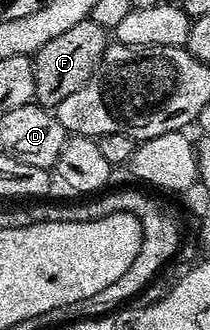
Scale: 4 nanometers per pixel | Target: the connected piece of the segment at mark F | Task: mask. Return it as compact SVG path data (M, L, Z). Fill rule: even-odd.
M94 20L79 22L79 26L71 26L71 30L59 34L59 38L51 38L47 46L33 53L33 77L35 90L33 95L36 103L46 110L56 109L63 98L78 92L83 85L92 78L105 53L107 47L106 29L100 28Z

